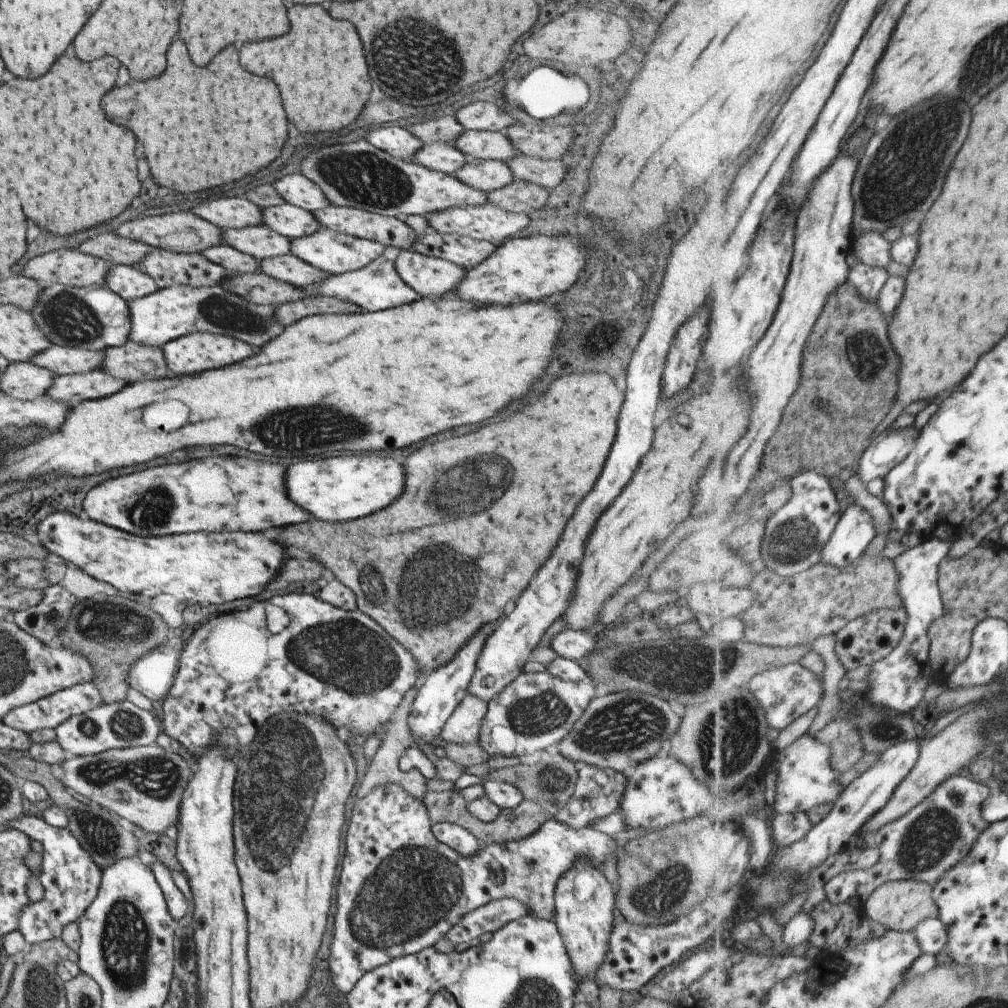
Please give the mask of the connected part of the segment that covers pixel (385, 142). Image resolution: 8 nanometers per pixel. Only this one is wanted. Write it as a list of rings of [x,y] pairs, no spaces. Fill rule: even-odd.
[[[384,126],[371,130],[366,140],[376,148],[389,152],[393,157],[404,160],[412,160],[424,146],[421,138],[400,126]]]

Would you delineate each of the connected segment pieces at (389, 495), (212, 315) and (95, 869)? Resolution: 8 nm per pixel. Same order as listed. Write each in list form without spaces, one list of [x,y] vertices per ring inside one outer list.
[[[336,456],[312,462],[298,462],[286,472],[286,488],[292,502],[298,502],[312,518],[321,521],[346,522],[365,517],[396,502],[404,492],[407,476],[398,456]]]
[[[174,285],[128,304],[131,312],[129,340],[153,347],[163,347],[167,342],[190,333],[214,333],[262,348],[270,338],[280,336],[286,328],[275,315],[277,306],[254,304],[222,285],[200,288]]]
[[[23,814],[7,823],[12,829],[24,831],[31,839],[38,840],[44,848],[39,875],[44,886],[44,898],[40,902],[31,902],[21,910],[18,931],[24,935],[29,946],[57,939],[61,936],[62,929],[67,924],[77,922],[97,897],[103,872],[67,828],[54,828],[43,818]]]

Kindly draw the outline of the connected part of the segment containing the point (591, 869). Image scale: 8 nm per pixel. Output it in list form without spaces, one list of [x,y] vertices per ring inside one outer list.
[[[578,859],[558,879],[555,888],[555,923],[571,958],[578,984],[584,976],[595,978],[595,972],[606,954],[616,908],[613,887],[602,869],[586,859]]]

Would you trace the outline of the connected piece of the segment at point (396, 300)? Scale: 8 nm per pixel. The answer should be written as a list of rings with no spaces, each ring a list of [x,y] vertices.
[[[386,247],[380,257],[364,268],[332,275],[324,279],[319,285],[307,285],[301,289],[304,289],[308,296],[328,295],[332,298],[336,297],[357,304],[370,312],[383,311],[417,301],[421,296],[400,278],[396,270],[395,260],[399,253],[399,249]]]

